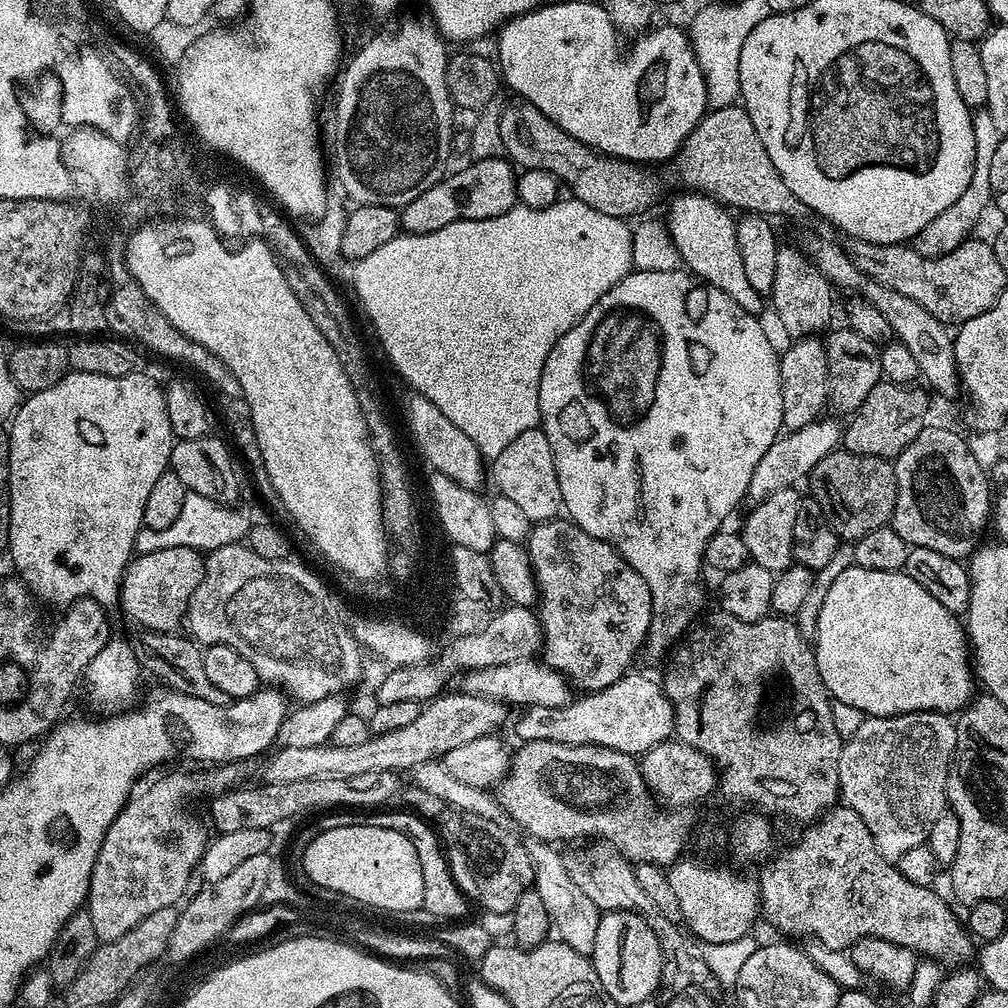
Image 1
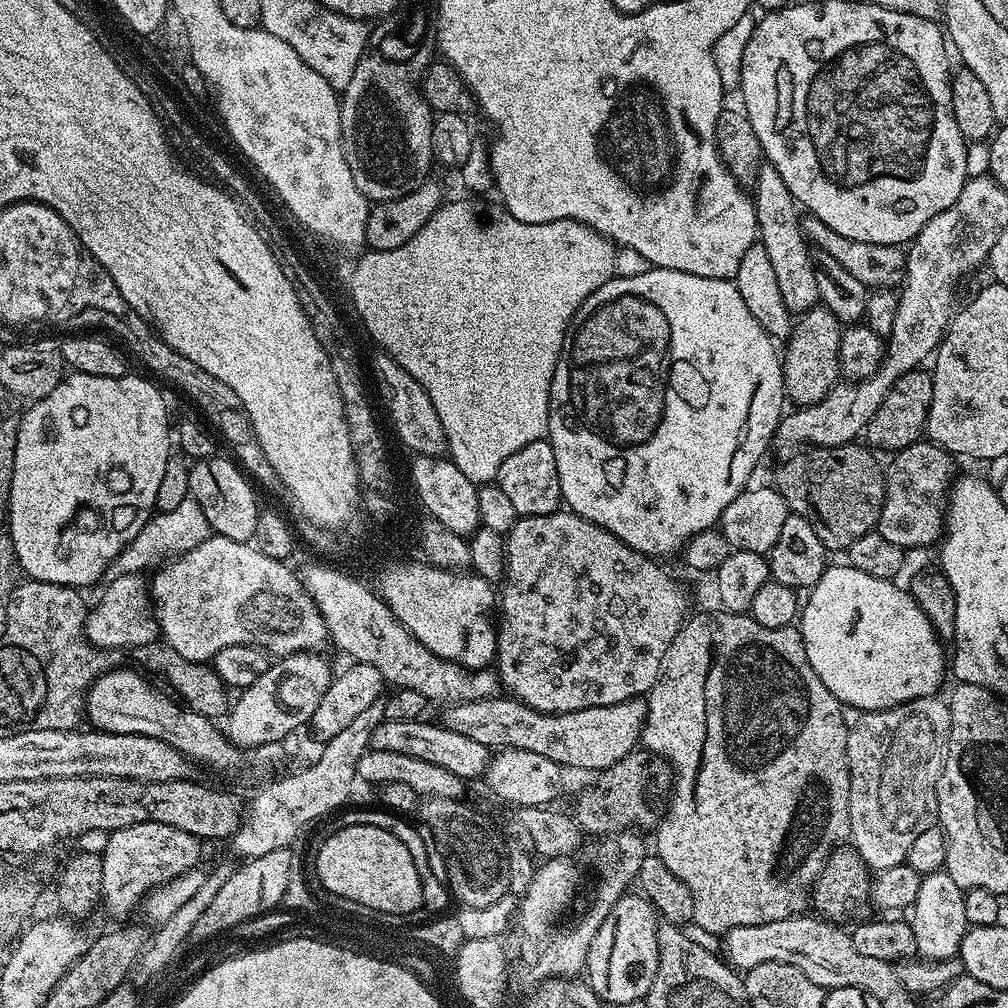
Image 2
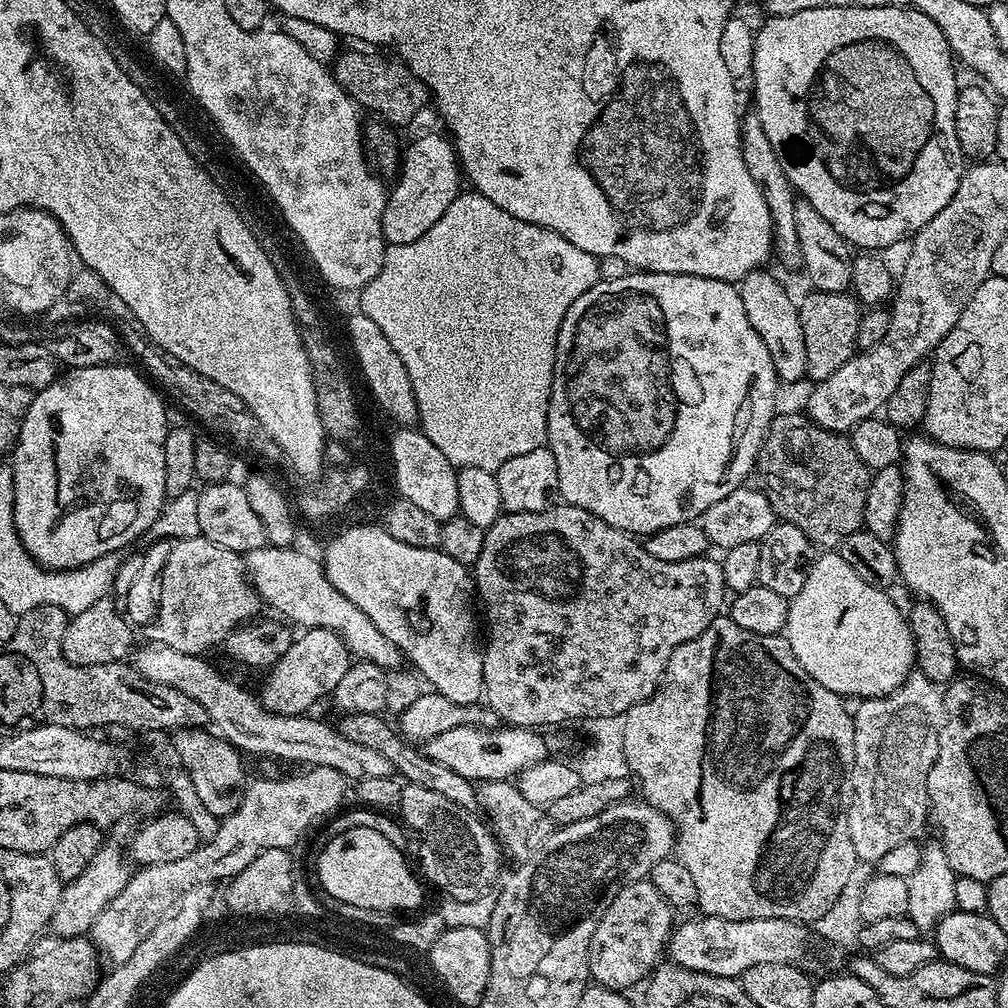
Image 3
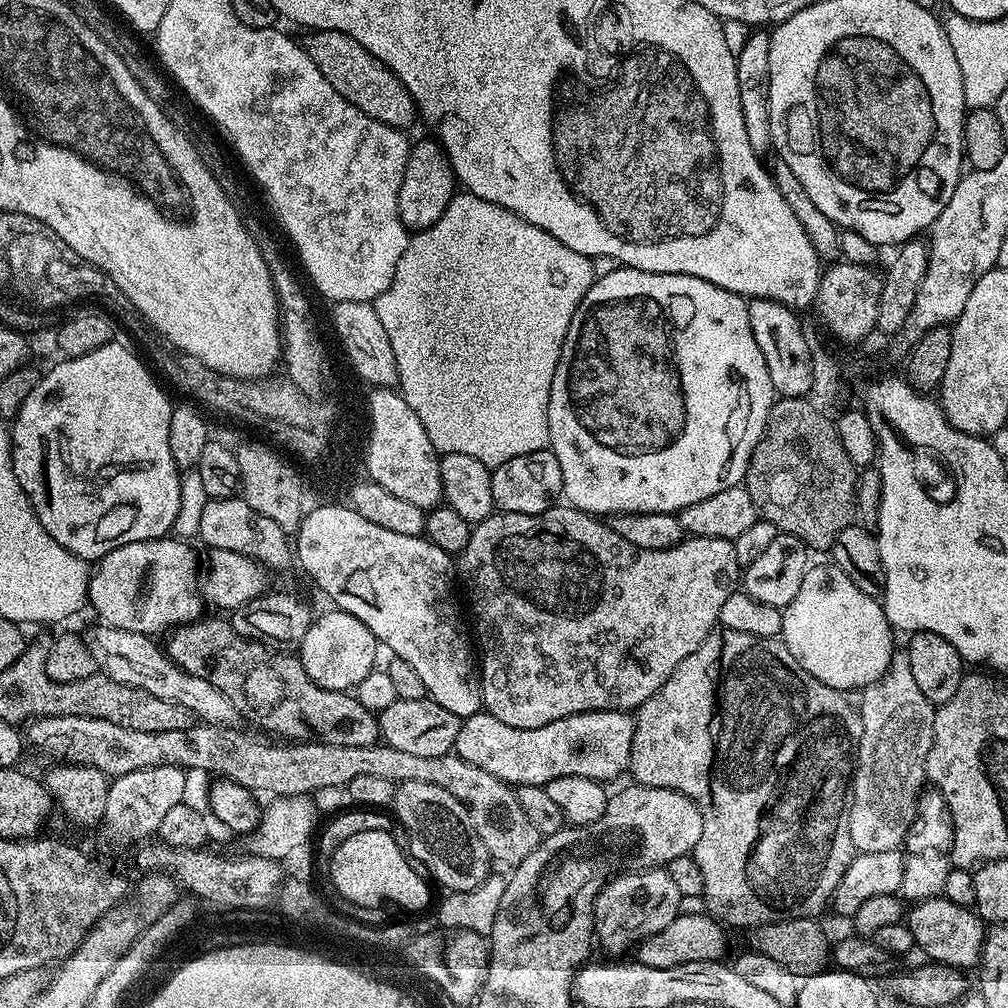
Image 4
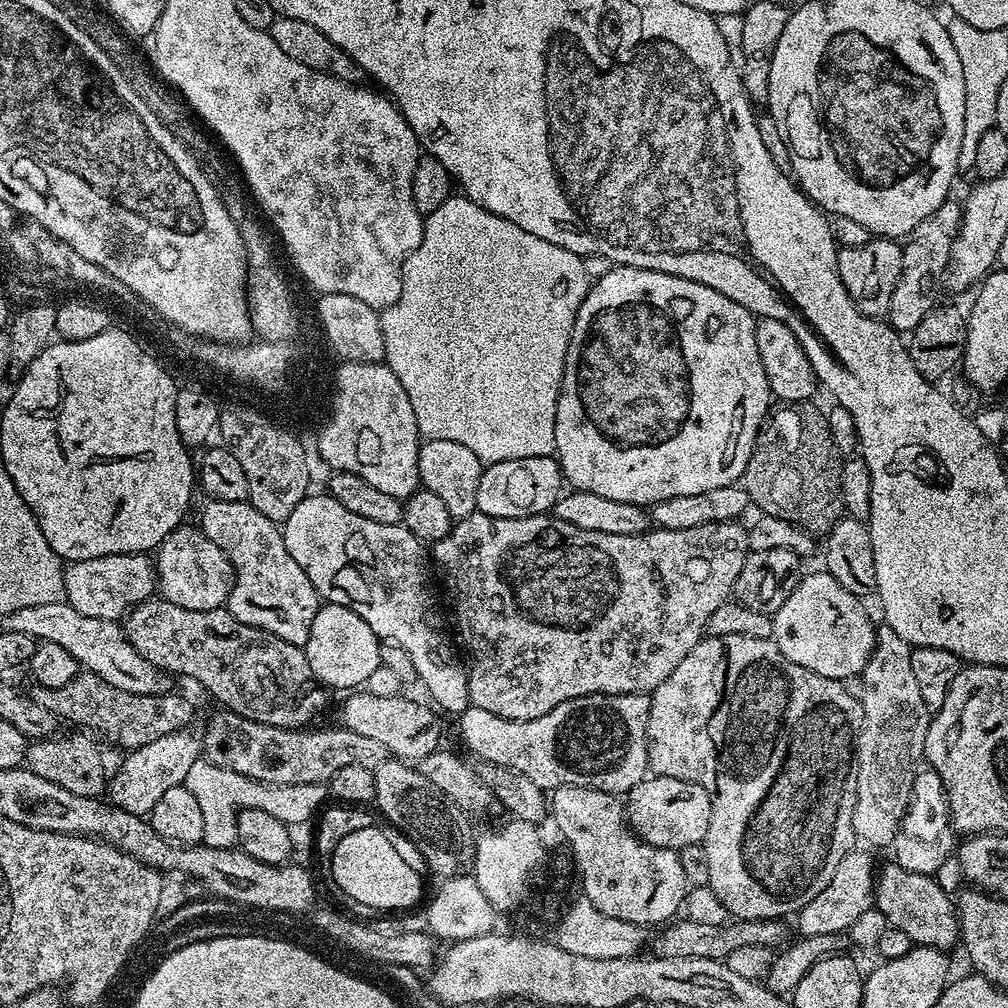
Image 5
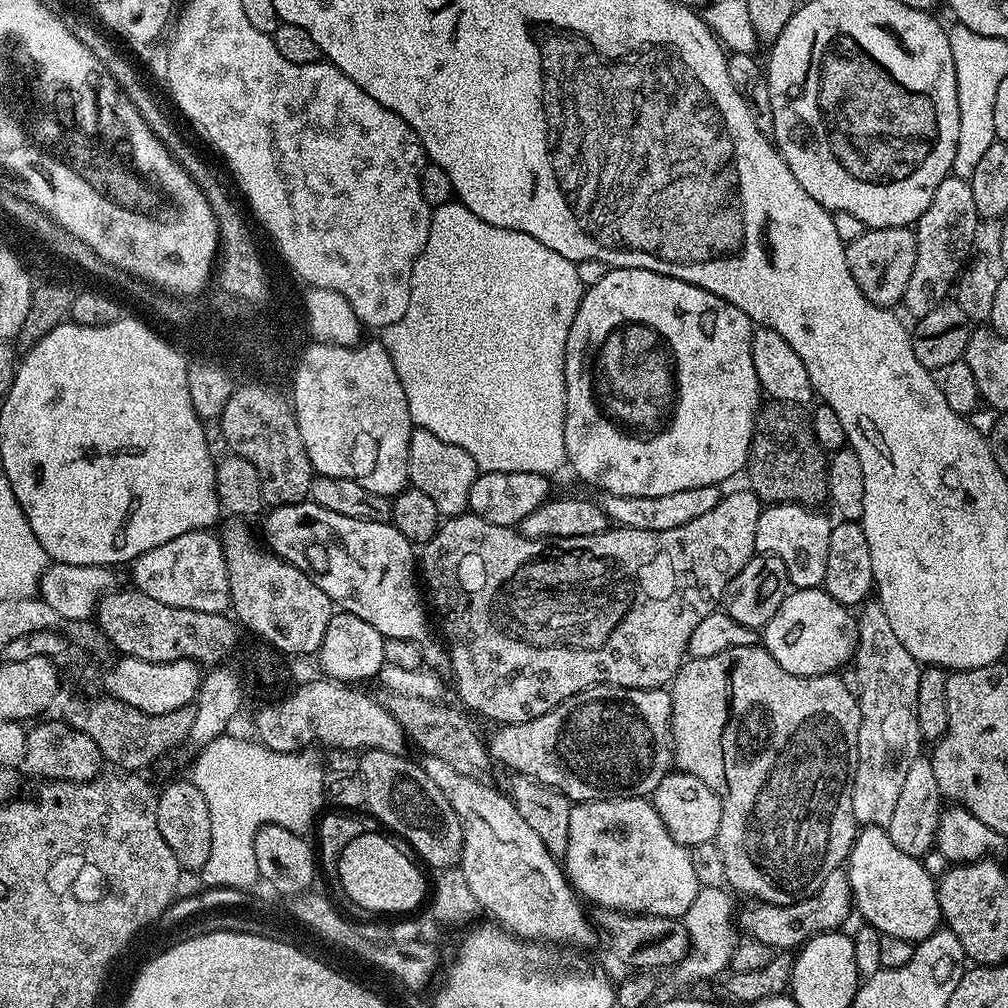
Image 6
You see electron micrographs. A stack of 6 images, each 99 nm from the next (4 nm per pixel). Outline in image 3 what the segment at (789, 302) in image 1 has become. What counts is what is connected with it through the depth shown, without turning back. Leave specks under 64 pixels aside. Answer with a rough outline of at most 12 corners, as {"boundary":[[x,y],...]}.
{"boundary":[[755,110],[740,149],[770,209],[775,259],[799,269],[798,193]]}

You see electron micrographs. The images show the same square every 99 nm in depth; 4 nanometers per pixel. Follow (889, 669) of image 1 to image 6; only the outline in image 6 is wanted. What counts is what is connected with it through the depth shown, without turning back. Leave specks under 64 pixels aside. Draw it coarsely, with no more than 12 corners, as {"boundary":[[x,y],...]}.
{"boundary":[[819,588],[789,591],[762,646],[790,674],[853,659],[857,617]]}

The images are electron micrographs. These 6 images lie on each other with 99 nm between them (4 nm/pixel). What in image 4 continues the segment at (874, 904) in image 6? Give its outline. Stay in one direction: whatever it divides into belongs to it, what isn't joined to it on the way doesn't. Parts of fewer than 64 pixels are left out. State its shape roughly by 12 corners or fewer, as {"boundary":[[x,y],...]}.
{"boundary":[[943,895],[906,912],[929,961],[967,970],[985,921]]}

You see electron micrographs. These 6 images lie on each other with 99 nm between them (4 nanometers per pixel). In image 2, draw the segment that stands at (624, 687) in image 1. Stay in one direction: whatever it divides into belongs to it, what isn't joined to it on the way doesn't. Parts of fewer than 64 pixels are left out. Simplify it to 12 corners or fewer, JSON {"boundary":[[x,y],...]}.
{"boundary":[[504,694],[444,727],[490,750],[591,770],[641,743],[647,703],[550,714]]}

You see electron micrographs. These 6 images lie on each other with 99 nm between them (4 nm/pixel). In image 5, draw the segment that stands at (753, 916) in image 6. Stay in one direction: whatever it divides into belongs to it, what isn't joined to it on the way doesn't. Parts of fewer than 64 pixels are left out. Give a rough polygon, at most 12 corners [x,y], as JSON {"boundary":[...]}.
{"boundary":[[853,850],[795,917],[800,936],[848,932],[874,906],[878,864]]}

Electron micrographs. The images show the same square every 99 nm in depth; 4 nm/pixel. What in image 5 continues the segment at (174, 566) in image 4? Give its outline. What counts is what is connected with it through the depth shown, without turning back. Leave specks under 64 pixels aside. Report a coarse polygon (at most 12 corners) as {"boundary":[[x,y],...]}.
{"boundary":[[127,552],[77,560],[67,604],[119,621],[157,588],[153,561]]}

